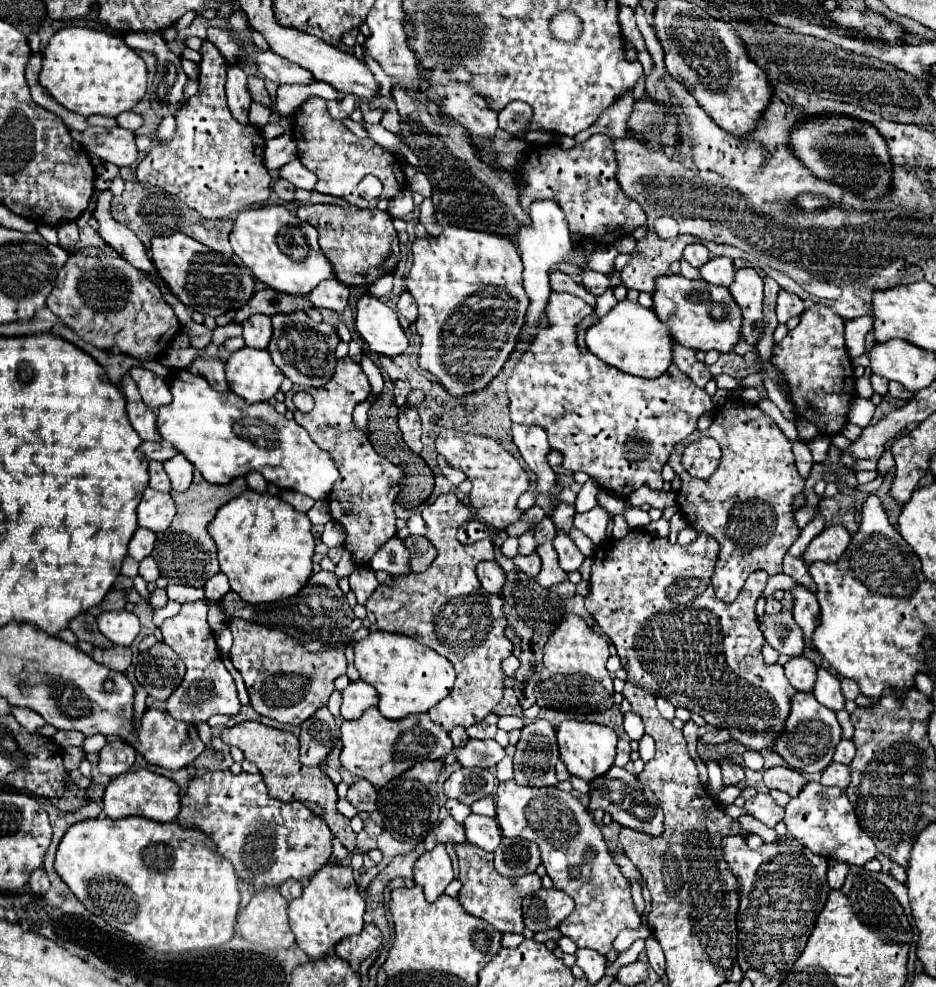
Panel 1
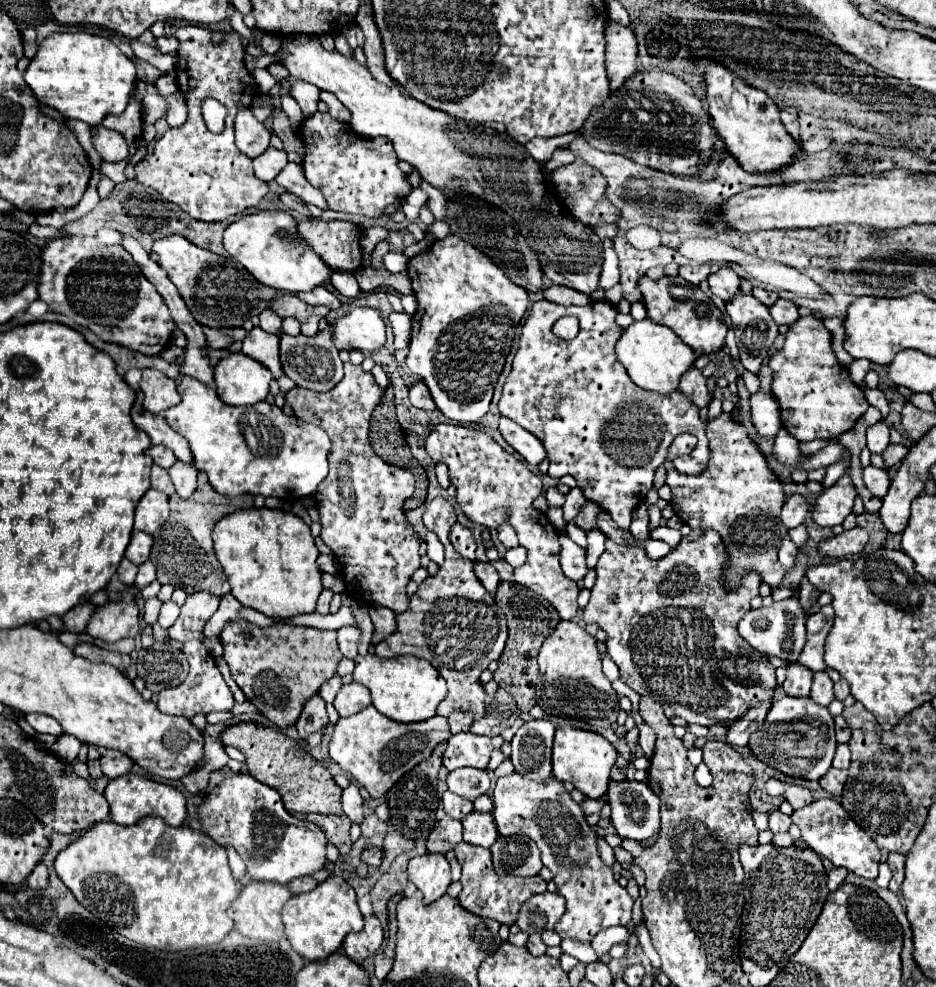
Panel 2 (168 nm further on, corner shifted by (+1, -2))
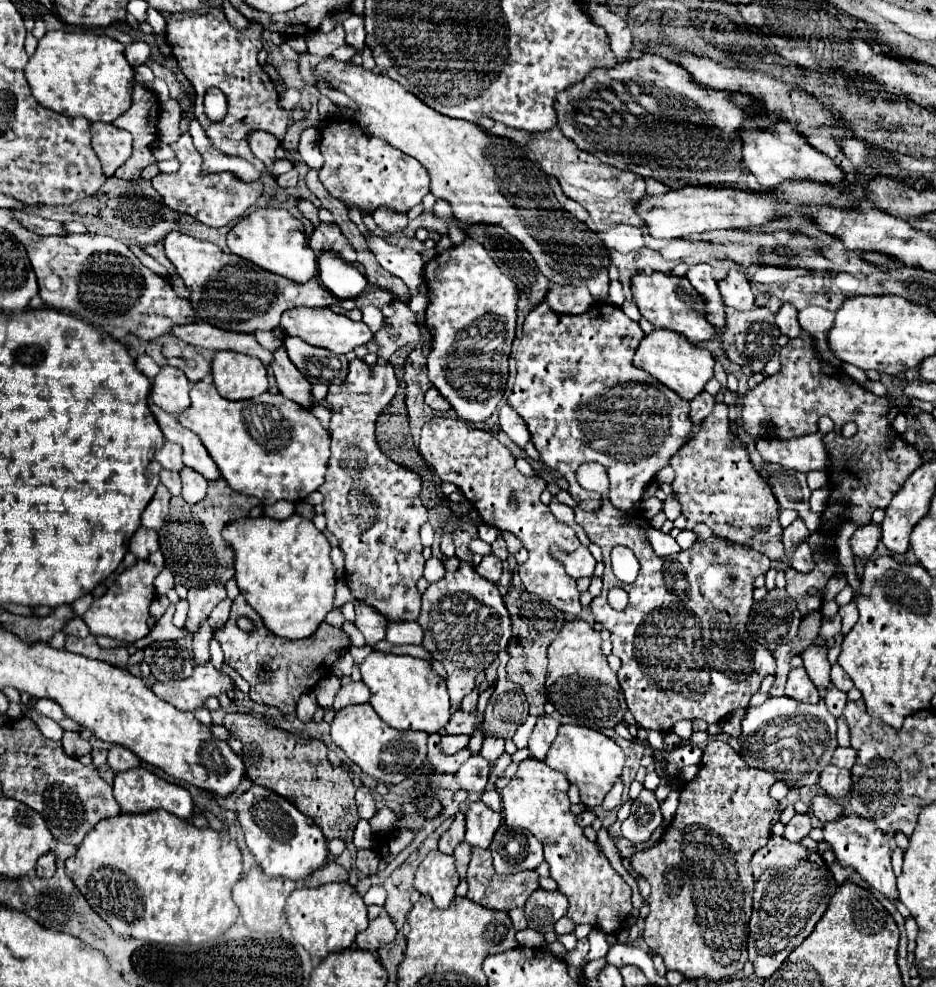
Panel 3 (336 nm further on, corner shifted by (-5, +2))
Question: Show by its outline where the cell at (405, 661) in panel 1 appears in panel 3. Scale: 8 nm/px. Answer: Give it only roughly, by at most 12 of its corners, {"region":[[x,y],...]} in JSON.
{"region":[[370,652],[376,714],[396,730],[442,732],[446,682],[424,660]]}

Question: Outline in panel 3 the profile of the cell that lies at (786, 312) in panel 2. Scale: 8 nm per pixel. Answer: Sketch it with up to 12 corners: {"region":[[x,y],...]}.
{"region":[[784,302],[776,314],[780,334],[788,338],[802,336],[798,312]]}

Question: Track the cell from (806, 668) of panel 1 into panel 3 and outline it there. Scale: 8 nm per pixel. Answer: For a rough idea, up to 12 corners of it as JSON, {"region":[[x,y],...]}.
{"region":[[804,668],[788,674],[786,696],[798,702],[820,702]]}

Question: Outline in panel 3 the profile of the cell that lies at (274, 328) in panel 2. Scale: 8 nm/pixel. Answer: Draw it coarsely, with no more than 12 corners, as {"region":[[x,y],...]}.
{"region":[[330,308],[282,314],[286,336],[348,354],[374,336]]}

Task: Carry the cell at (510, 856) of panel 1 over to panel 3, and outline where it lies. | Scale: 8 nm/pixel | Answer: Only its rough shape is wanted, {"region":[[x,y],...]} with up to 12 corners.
{"region":[[528,830],[494,834],[490,852],[500,874],[534,870],[542,844]]}

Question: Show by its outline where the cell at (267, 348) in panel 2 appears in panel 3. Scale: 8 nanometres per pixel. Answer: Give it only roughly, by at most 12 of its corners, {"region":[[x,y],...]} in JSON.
{"region":[[284,348],[270,364],[282,396],[300,408],[314,406],[312,384]]}

